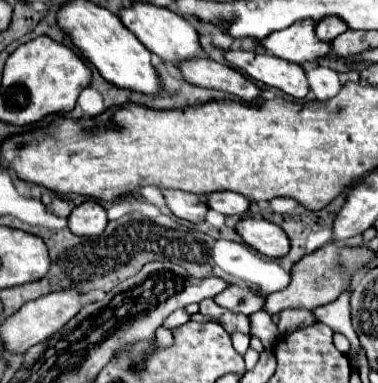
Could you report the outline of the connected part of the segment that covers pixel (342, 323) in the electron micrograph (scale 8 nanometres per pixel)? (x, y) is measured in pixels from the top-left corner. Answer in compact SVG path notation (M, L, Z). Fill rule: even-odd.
M351 290L343 292L336 302L332 302L328 308L314 310L314 314L320 322L328 324L334 332L344 334L350 340L351 348L359 350L362 346L356 332L354 332L354 328L352 328L350 294Z

